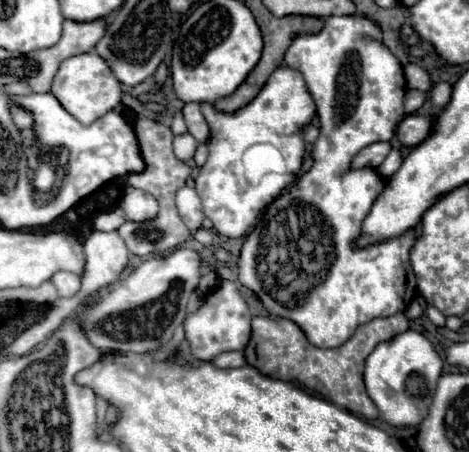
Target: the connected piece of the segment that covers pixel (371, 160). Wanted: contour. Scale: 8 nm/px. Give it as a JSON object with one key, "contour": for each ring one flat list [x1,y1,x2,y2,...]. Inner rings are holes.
{"contour":[[375,142,375,144,363,148,363,150,355,156,353,168,363,168,363,166,377,168,377,166,381,166,381,162,387,158,389,152,391,152,391,144,389,144,389,142]]}

